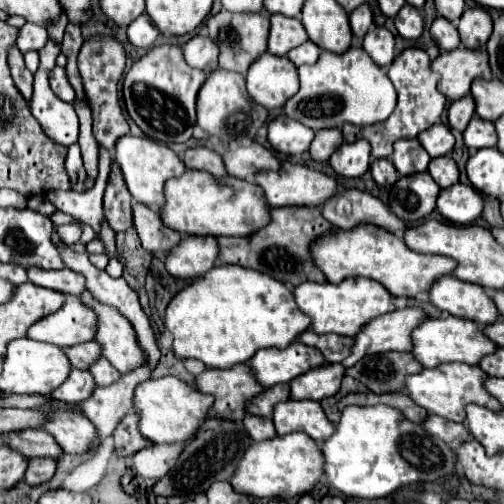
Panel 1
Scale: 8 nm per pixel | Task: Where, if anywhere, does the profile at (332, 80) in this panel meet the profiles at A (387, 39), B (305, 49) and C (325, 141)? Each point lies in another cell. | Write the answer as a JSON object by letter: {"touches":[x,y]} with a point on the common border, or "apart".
{"A":{"touches":[373,60]},"B":{"touches":[311,63]},"C":{"touches":[328,128]}}

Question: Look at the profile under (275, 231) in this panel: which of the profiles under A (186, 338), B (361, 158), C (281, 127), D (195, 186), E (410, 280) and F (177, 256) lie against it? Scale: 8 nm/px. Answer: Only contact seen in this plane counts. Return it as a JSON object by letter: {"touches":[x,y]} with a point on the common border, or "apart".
{"A":{"touches":[259,272]},"B":"apart","C":"apart","D":{"touches":[248,234]},"E":{"touches":[312,256]},"F":{"touches":[218,250]}}

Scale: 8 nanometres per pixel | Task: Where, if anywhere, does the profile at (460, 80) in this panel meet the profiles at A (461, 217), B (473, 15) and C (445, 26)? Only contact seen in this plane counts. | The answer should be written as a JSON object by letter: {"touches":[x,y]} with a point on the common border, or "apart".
{"A":"apart","B":{"touches":[472,48]},"C":{"touches":[450,50]}}

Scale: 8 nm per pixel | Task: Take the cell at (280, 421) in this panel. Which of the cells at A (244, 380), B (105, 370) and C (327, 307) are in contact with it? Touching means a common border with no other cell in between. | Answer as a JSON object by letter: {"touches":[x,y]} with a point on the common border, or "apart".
{"A":"apart","B":"apart","C":"apart"}

